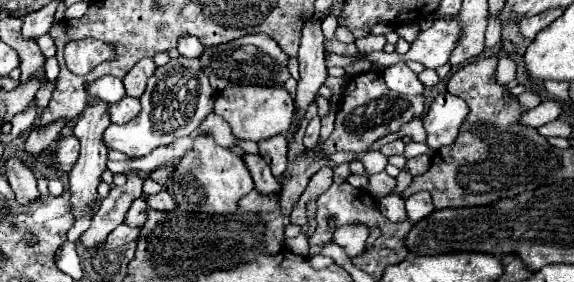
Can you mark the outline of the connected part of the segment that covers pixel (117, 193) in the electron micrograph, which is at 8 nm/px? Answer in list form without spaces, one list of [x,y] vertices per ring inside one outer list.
[[[126,172],[124,176],[126,176],[126,184],[110,188],[108,196],[100,204],[100,210],[92,218],[90,230],[84,232],[84,236],[80,238],[80,242],[90,250],[98,248],[106,240],[106,236],[124,222],[130,202],[142,196],[144,178],[140,178],[138,172]]]

